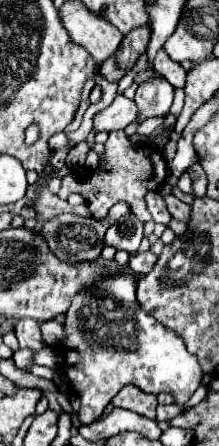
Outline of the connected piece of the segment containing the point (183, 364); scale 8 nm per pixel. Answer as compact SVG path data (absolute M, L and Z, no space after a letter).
M117 275L79 293L67 311L63 347L69 351L63 351L63 373L81 401L79 419L85 425L93 423L127 383L155 395L171 393L177 405L187 403L201 385L203 371L197 357L187 351L183 337L133 305L133 287L137 283L131 275Z

